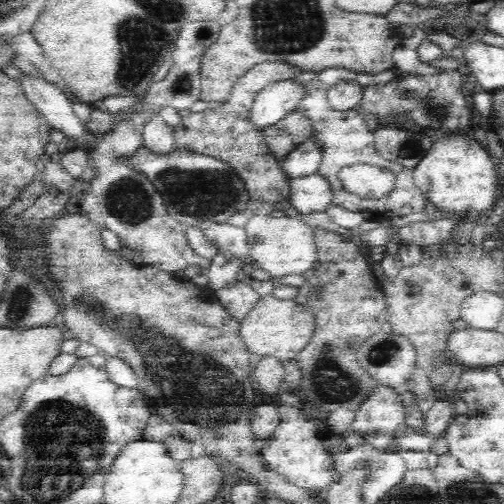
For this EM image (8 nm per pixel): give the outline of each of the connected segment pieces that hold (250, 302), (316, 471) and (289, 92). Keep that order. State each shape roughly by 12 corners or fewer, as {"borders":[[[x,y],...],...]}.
{"borders":[[[248,282],[214,294],[226,312],[242,320],[260,298]],[[294,406],[261,450],[267,470],[321,498],[339,478],[328,447]],[[290,78],[255,96],[248,122],[262,131],[295,112],[302,87]]]}

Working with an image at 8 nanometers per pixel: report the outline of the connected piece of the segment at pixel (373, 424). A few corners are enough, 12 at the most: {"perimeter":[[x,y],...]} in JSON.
{"perimeter":[[378,385],[357,411],[351,431],[400,432],[402,388]]}

